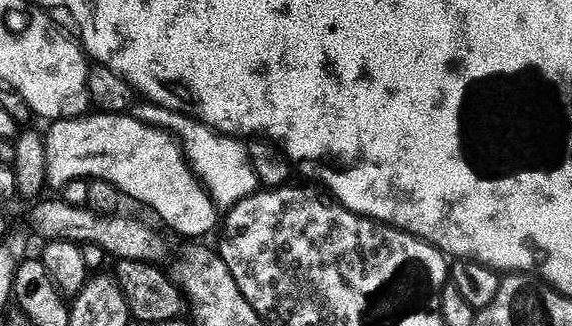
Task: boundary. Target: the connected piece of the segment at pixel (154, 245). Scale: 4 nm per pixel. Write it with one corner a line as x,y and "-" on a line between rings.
45,200
33,210
33,228
45,240
71,240
96,244
114,259
161,264
169,254
169,244
162,234
145,221
124,212
100,213
88,206
77,206
63,200

